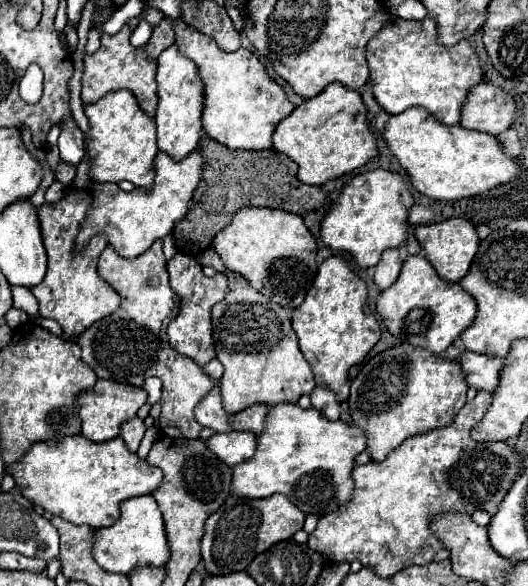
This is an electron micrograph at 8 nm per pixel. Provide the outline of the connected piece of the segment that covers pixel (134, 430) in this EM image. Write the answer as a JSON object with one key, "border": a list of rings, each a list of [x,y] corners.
{"border":[[[139,416],[127,420],[127,422],[121,426],[121,438],[125,440],[125,444],[127,444],[127,448],[129,448],[131,452],[137,450],[143,434],[145,434],[145,420],[139,418]]]}

